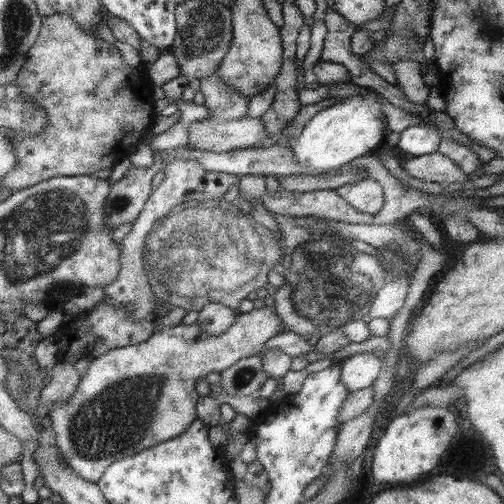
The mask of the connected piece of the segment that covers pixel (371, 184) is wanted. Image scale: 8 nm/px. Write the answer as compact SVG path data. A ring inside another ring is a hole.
M371 176L356 182L335 188L337 193L351 208L358 213L375 214L383 206L386 197L385 186L375 182Z

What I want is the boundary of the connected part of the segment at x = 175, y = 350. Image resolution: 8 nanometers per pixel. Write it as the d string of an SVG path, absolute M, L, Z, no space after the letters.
M265 306L259 310L252 309L249 313L238 313L231 326L218 336L203 332L196 322L187 326L180 322L159 328L143 343L113 348L98 357L91 357L87 369L79 376L71 398L54 403L44 412L49 416L50 427L55 433L59 455L83 480L95 483L104 468L112 462L177 436L196 419L199 395L195 391L195 380L207 376L209 372L219 373L243 357L253 356L281 330L280 325L283 323Z

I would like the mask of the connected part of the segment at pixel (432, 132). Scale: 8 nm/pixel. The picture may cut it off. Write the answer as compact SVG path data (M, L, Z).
M413 124L399 133L395 146L409 156L419 156L437 151L440 140L441 135L435 128L427 124Z

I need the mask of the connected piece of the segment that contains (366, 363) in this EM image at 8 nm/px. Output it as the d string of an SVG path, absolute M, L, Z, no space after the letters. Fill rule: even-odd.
M359 353L346 357L341 362L339 379L348 392L371 387L380 370L380 360L371 353Z

